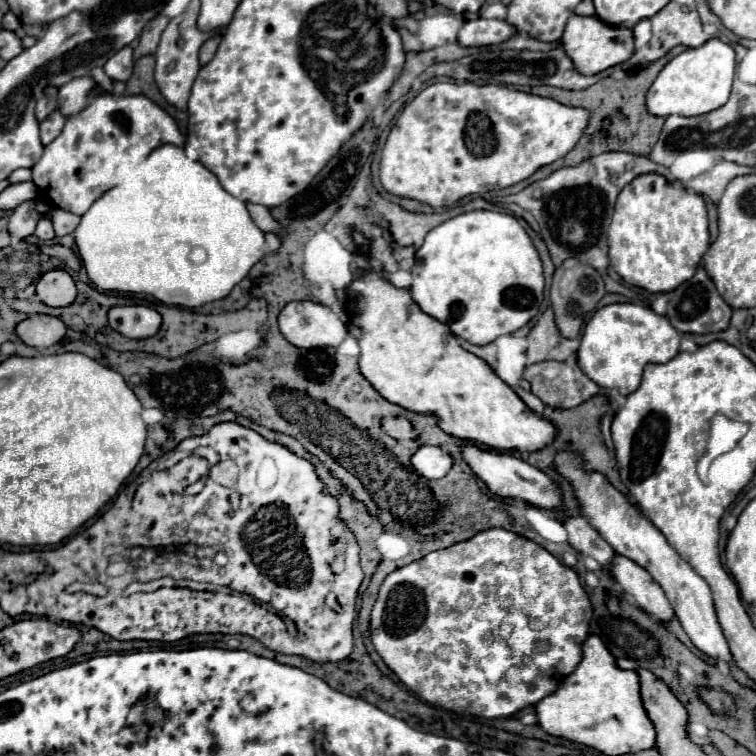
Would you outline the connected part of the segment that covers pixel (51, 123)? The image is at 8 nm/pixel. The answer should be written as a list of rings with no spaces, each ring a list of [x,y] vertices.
[[[61,110],[51,112],[51,114],[41,122],[41,142],[43,142],[43,144],[53,142],[53,140],[61,134],[63,124],[65,124],[65,116],[61,114]]]

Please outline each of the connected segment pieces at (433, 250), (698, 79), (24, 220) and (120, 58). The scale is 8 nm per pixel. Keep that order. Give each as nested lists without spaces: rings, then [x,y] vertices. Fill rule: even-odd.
[[[471,210],[429,230],[423,246],[415,252],[415,266],[411,274],[411,296],[419,308],[439,322],[449,324],[455,336],[479,346],[523,328],[533,316],[537,316],[543,302],[545,280],[539,254],[517,218],[503,212]]]
[[[717,38],[699,48],[687,48],[659,72],[657,80],[647,92],[647,110],[653,116],[701,116],[721,108],[729,100],[735,64],[733,46]]]
[[[25,200],[21,202],[9,216],[9,224],[7,224],[7,230],[17,236],[17,238],[27,238],[35,232],[35,226],[39,222],[41,214],[37,210],[37,204],[35,200]]]
[[[125,46],[115,56],[111,56],[107,60],[107,64],[103,66],[103,70],[111,80],[121,80],[121,82],[129,80],[131,72],[133,72],[133,50],[131,50],[131,46]]]

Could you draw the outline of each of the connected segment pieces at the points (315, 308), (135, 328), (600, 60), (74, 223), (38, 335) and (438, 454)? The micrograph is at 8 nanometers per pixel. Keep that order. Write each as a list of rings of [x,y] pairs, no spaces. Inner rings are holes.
[[[289,302],[279,314],[281,334],[297,348],[339,346],[347,338],[347,324],[319,302]]]
[[[113,306],[109,324],[127,338],[147,338],[159,330],[161,314],[149,306]]]
[[[573,14],[565,26],[561,44],[567,52],[567,56],[573,60],[575,70],[579,70],[585,76],[599,74],[615,64],[621,64],[633,56],[633,30],[623,26],[607,26],[597,16],[577,16]]]
[[[49,208],[49,216],[51,216],[51,222],[55,226],[57,236],[71,234],[79,226],[79,220],[81,220],[81,216],[71,214],[67,210],[61,210],[61,208]]]
[[[31,314],[15,328],[17,336],[33,348],[49,348],[57,344],[65,336],[65,330],[67,326],[59,318],[47,314]]]
[[[421,446],[413,454],[411,462],[413,462],[415,470],[429,480],[443,478],[453,466],[451,454],[447,450],[443,450],[441,446]]]

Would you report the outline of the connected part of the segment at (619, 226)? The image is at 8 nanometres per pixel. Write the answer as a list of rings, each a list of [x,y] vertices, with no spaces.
[[[643,174],[627,184],[609,228],[611,268],[631,286],[671,292],[689,280],[709,248],[709,218],[701,194],[671,184],[661,174]]]

